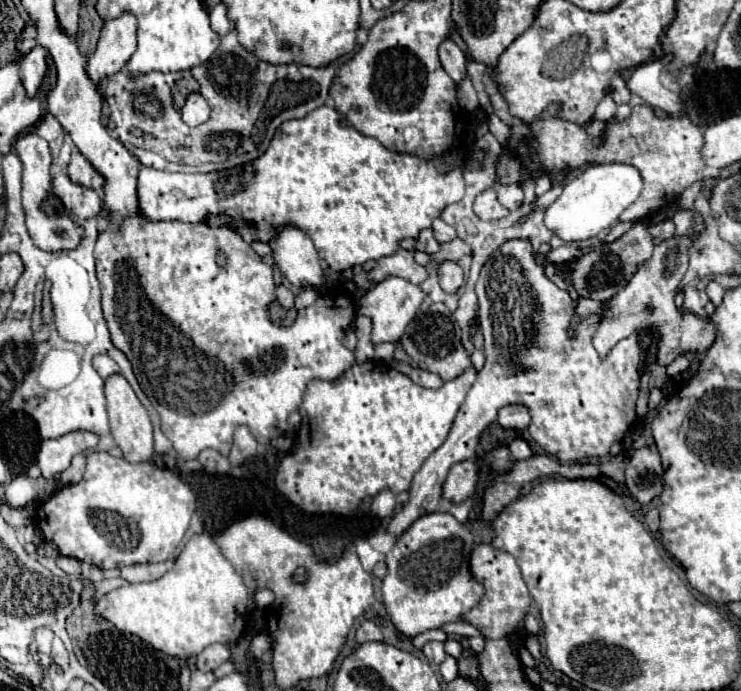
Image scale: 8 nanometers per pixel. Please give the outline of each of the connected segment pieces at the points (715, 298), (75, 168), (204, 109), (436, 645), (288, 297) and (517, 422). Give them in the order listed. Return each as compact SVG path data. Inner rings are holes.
M711 281L706 289L710 301L715 307L719 306L722 302L725 290L723 290L723 288L715 281Z
M80 152L72 154L72 160L68 164L68 176L76 184L84 184L88 188L98 188L98 190L104 188L104 176Z
M190 94L180 114L188 126L200 126L210 118L210 106L200 94Z
M426 642L426 644L422 646L422 652L424 652L424 656L426 656L430 662L434 662L434 664L440 664L440 662L444 660L444 656L446 656L442 642Z
M280 284L280 286L276 288L276 298L278 298L278 302L280 302L284 308L292 308L292 306L294 306L294 292L292 292L288 286L284 286L284 284Z
M512 404L504 406L498 414L498 424L502 428L514 428L514 430L524 430L530 424L530 410L522 404Z

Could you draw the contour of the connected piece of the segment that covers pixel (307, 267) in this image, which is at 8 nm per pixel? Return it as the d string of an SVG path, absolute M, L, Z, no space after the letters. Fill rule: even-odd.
M278 226L268 244L272 248L276 266L294 286L308 288L320 286L324 282L324 272L320 268L320 258L314 242L298 226Z

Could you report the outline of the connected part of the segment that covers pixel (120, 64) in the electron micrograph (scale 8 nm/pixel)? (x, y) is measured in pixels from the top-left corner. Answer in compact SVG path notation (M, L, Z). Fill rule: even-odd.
M130 12L104 22L98 48L88 60L88 74L92 80L102 82L106 76L122 70L128 64L130 56L136 52L136 32L138 20Z

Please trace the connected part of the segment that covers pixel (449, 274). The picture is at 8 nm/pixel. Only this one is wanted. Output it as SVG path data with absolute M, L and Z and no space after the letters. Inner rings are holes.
M444 262L438 270L438 278L442 290L448 294L458 292L458 288L464 284L464 272L456 262Z

